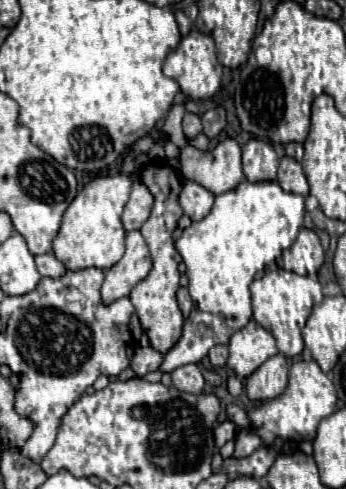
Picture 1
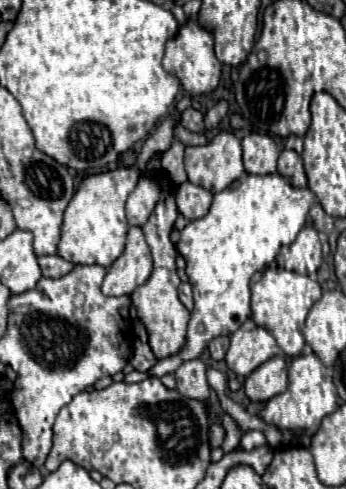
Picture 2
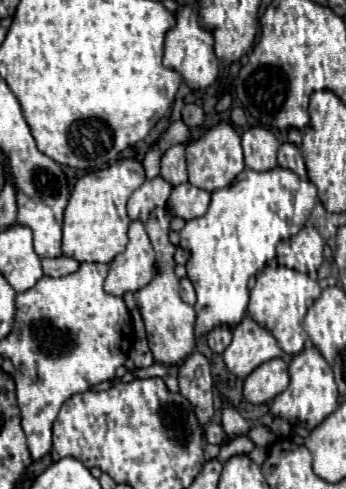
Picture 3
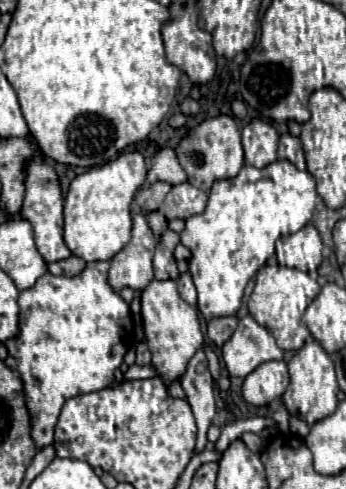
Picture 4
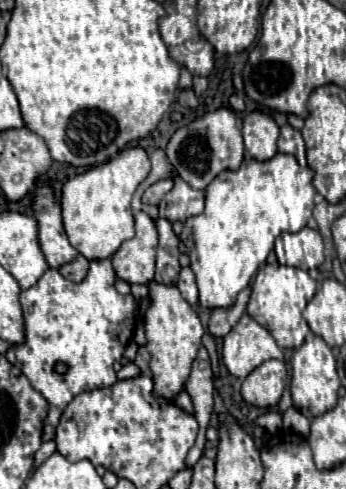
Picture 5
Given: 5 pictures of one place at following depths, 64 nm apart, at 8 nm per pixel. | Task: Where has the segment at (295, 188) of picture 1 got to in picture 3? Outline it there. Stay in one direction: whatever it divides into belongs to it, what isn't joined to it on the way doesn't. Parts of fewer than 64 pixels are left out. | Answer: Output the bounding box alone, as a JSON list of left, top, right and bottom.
[278,142,306,176]

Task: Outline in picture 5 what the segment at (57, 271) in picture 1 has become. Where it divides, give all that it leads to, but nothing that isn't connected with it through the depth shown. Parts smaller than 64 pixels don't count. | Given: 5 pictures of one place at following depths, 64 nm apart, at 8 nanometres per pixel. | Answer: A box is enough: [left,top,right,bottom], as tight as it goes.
[58,256,90,282]

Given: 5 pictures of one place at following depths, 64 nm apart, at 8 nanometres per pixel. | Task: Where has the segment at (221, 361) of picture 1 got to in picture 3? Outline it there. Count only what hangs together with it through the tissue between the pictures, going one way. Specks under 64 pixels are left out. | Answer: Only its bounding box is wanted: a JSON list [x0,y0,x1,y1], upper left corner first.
[208,326,232,354]

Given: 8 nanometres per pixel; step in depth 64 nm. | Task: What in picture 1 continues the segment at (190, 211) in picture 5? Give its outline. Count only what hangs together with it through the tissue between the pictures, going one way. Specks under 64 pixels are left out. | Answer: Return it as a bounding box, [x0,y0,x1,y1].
[178,180,214,220]

